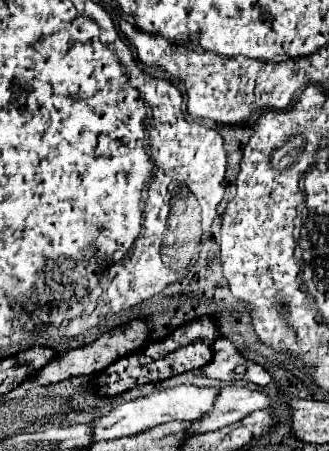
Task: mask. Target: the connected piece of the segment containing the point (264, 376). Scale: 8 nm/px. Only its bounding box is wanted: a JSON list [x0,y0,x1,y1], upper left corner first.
[197,338,271,386]

